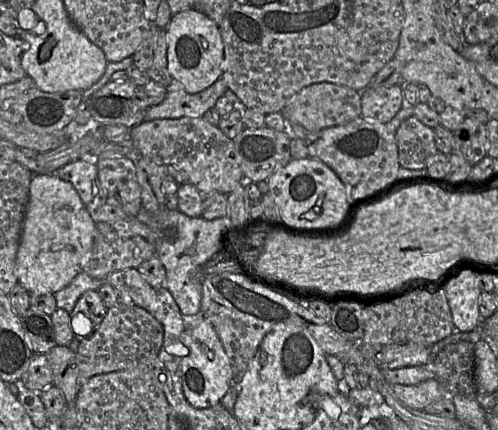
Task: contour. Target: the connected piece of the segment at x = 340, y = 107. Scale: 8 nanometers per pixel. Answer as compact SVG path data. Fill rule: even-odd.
M316 83L295 94L281 112L287 122L300 124L308 132L316 132L361 117L361 93L334 83Z

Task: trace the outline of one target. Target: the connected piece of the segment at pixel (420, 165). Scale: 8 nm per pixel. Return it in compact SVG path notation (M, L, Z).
M415 116L402 121L395 135L398 161L403 168L426 169L432 157L438 152L434 129L420 122Z

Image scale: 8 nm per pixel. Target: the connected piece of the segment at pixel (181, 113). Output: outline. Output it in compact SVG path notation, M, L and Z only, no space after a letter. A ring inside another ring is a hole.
M220 77L205 90L189 94L172 78L165 99L160 104L147 109L145 121L182 117L201 118L207 110L214 108L216 101L224 96L227 89L225 81Z

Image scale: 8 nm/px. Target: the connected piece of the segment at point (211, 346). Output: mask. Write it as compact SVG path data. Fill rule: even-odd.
M197 315L182 334L182 343L188 348L188 355L180 362L182 391L186 401L194 408L204 409L219 403L230 388L231 365L223 345L213 326Z

